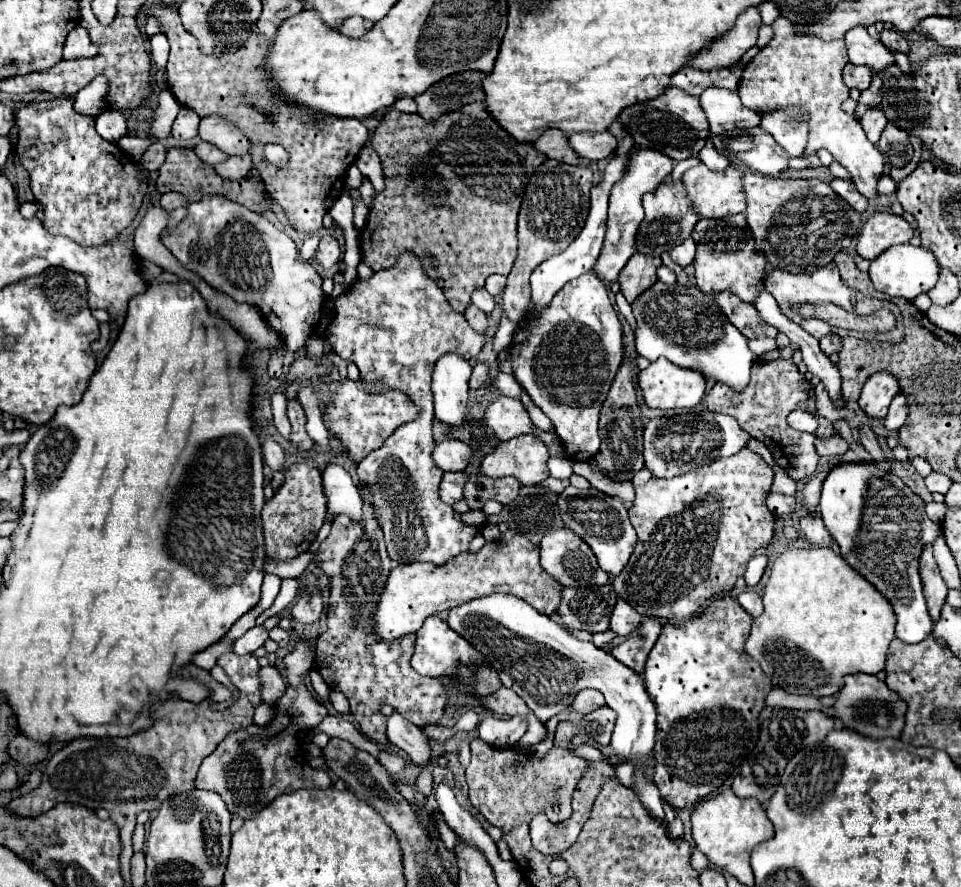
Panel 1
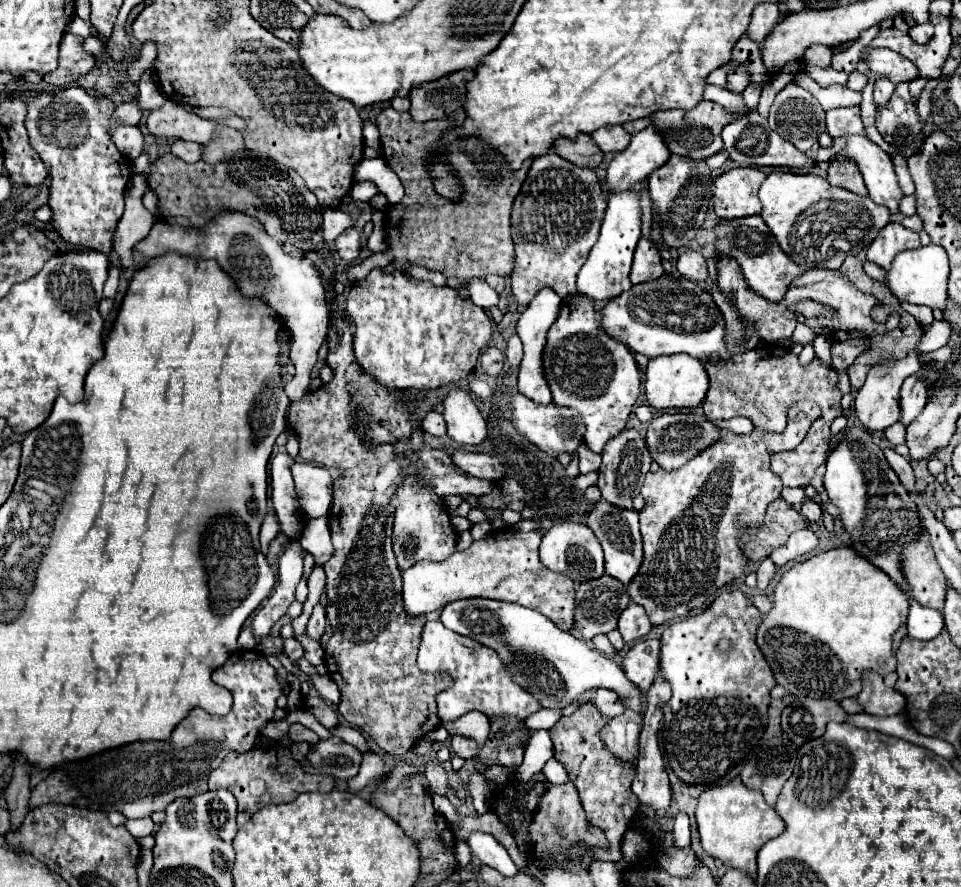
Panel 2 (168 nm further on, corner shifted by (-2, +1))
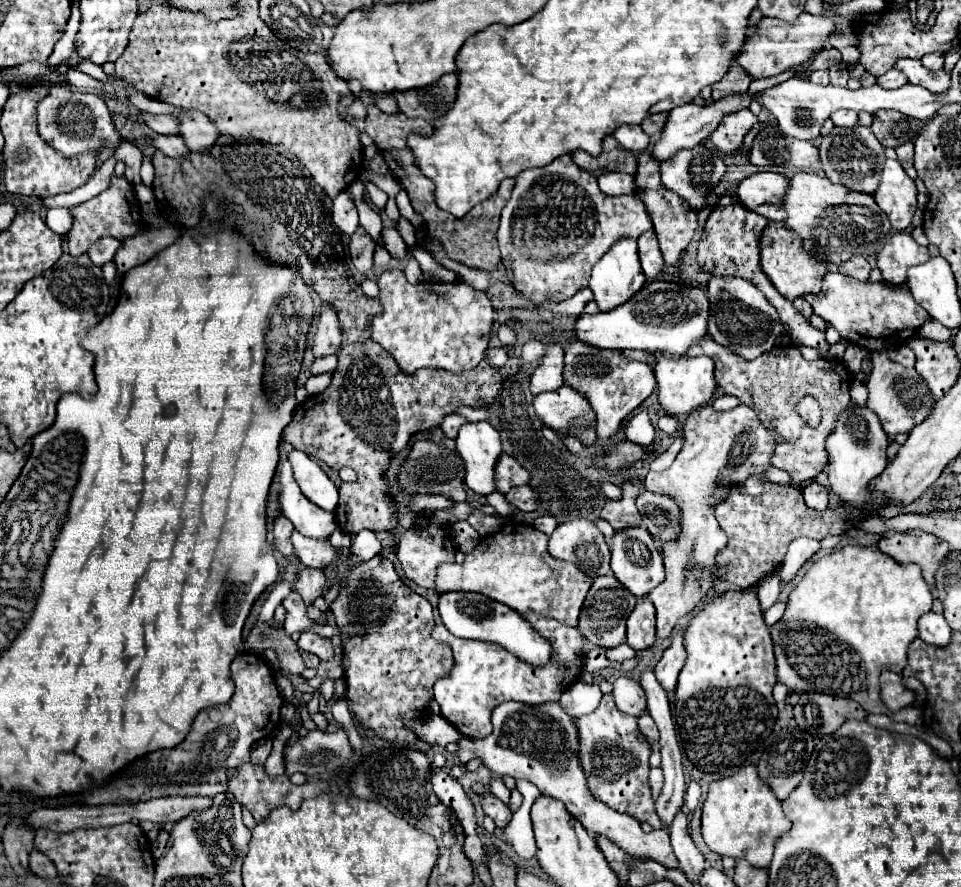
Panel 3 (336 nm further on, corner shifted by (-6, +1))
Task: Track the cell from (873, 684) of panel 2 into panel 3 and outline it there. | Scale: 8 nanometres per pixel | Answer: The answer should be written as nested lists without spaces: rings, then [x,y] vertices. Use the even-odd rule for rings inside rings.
[[[885,670],[881,674],[881,696],[883,696],[883,702],[887,704],[889,712],[897,712],[915,702],[915,692],[909,690],[907,686],[903,686],[901,674],[895,674],[889,670]]]

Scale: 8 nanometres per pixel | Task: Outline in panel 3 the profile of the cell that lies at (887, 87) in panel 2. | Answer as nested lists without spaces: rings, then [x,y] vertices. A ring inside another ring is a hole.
[[[889,70],[887,74],[879,76],[877,82],[883,86],[883,88],[901,88],[907,84],[907,76],[901,72],[901,70]]]

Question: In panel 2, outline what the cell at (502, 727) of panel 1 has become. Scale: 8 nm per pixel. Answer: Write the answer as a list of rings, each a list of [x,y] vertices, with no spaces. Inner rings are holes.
[[[537,710],[537,712],[533,712],[531,716],[527,716],[525,718],[525,726],[529,728],[529,730],[537,730],[537,728],[545,728],[545,730],[549,730],[557,720],[561,718],[561,712],[551,712],[551,710]]]

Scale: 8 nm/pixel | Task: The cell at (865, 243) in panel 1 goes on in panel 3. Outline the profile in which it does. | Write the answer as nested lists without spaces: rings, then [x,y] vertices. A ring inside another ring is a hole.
[[[895,232],[877,254],[877,268],[881,270],[885,282],[901,286],[907,280],[907,270],[927,260],[929,252],[925,246],[919,246],[907,232]]]

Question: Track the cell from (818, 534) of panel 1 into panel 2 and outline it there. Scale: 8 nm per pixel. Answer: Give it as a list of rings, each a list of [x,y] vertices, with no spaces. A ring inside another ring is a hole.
[[[805,500],[805,502],[803,502],[803,506],[801,506],[801,514],[803,514],[811,524],[821,522],[821,516],[823,516],[821,506],[819,506],[817,502],[813,502],[813,500]]]

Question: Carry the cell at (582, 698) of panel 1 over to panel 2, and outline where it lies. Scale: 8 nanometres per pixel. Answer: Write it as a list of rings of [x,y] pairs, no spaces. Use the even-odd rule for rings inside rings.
[[[597,690],[593,704],[599,708],[599,712],[607,718],[617,716],[619,712],[625,712],[623,704],[619,704],[619,698],[615,696],[615,692],[607,692],[607,690]]]

